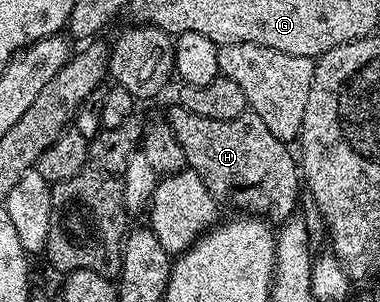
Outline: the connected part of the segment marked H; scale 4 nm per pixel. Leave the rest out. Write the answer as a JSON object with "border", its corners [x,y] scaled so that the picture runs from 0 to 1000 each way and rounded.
{"border":[[[458,351],[439,374],[445,414],[466,434],[471,470],[487,500],[489,546],[505,566],[529,579],[529,599],[550,623],[550,639],[566,656],[582,649],[634,646],[634,675],[647,705],[684,709],[689,719],[729,715],[739,689],[753,689],[753,705],[774,705],[782,682],[782,619],[795,619],[797,596],[787,579],[787,543],[761,507],[763,480],[747,464],[724,457],[713,430],[703,430],[703,404],[692,391],[647,377],[616,397],[558,397],[503,377],[492,361]]]}

